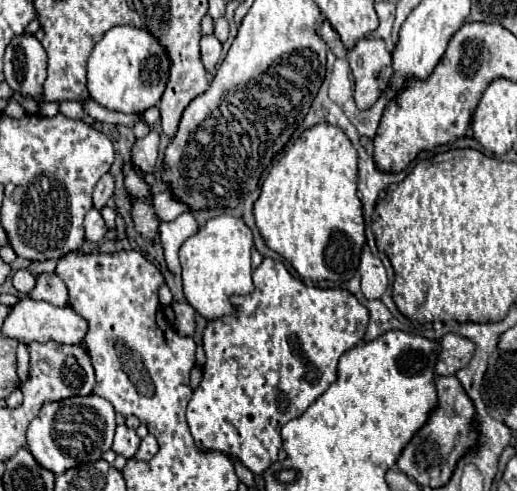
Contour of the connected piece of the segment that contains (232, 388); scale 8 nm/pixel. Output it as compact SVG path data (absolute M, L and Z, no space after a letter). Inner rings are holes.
M265 257L253 271L253 281L255 291L251 295L231 299L237 313L207 323L203 333L207 361L199 389L195 389L187 405L187 423L199 447L237 457L249 471L261 475L271 463L285 459L285 451L281 449L281 427L293 417L303 415L305 409L337 381L337 361L363 339L369 313L347 289L307 287L275 259ZM269 371L279 375L275 387L265 379Z

